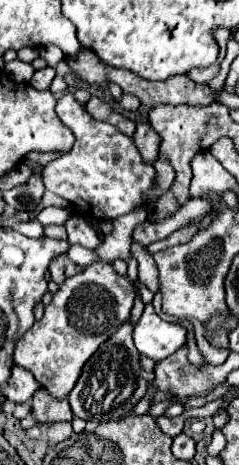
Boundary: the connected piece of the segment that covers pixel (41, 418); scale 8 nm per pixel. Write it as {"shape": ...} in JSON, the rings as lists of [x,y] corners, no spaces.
{"shape":[[[39,388],[31,398],[31,416],[37,424],[55,424],[71,422],[73,412],[67,400],[55,400],[47,394],[45,388]]]}

